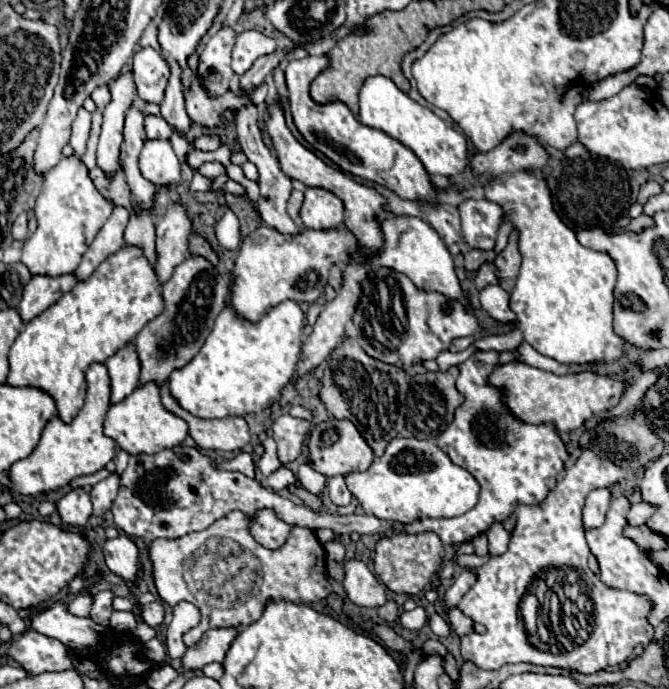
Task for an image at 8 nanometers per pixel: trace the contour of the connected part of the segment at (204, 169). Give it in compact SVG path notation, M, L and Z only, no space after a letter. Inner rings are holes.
M204 162L204 164L198 168L198 172L200 172L204 178L208 178L208 180L214 180L216 176L224 174L226 170L224 170L224 166L222 166L220 162Z

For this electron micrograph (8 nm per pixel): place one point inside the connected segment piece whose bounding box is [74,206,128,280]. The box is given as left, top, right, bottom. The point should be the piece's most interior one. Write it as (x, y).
(109, 239)

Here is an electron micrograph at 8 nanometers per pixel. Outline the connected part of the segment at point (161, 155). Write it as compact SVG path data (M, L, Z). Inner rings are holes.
M146 140L140 152L140 172L154 186L180 184L180 160L168 140Z

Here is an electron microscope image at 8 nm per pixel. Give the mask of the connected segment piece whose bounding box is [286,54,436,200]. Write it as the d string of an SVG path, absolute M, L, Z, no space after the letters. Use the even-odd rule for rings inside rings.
M324 54L324 56L306 56L302 60L292 60L286 68L290 110L294 116L294 124L298 132L304 136L304 140L310 146L314 146L318 152L328 156L334 164L338 164L342 172L382 184L394 190L402 198L416 200L418 196L434 196L436 190L430 182L430 176L412 150L408 150L388 134L360 124L343 102L337 100L321 105L310 98L310 90L308 90L310 82L328 66L330 66L330 58Z

